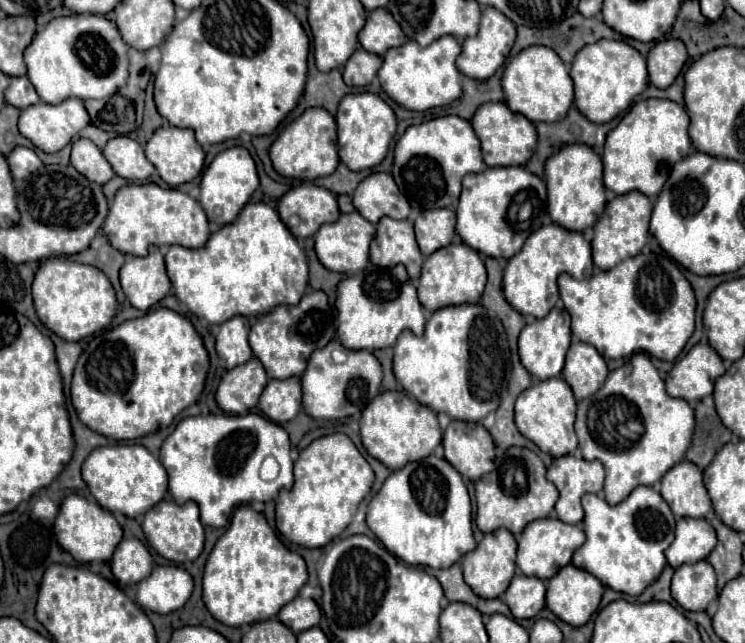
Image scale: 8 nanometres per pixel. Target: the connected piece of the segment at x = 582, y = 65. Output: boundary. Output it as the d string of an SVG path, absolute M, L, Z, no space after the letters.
M601 39L593 45L585 45L571 65L573 79L573 101L575 107L591 121L591 123L607 123L629 109L633 99L643 93L649 85L647 81L647 65L645 57L627 45L625 41L607 41Z

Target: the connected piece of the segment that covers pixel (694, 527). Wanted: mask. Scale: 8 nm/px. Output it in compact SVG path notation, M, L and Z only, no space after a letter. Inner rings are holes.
M679 519L675 541L665 551L667 563L677 569L683 563L697 563L715 547L715 529L705 519Z

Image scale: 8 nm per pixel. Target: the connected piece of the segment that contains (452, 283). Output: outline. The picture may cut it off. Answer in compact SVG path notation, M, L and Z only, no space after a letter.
M447 245L439 251L435 251L431 257L425 257L425 263L421 267L419 277L419 301L425 309L437 311L451 305L463 305L463 303L477 303L487 281L487 271L483 265L483 259L475 249L467 245Z

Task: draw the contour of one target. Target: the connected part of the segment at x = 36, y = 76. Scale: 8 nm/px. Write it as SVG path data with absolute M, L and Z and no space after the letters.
M69 15L57 17L47 23L47 27L35 35L35 41L27 47L25 65L27 77L35 87L39 99L47 105L57 105L69 97L87 101L87 99L105 99L115 95L121 87L127 85L127 45L121 39L117 25L101 15Z

